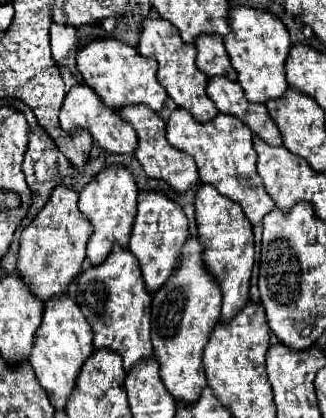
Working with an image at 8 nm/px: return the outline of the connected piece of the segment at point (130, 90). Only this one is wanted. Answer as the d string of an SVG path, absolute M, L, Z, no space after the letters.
M110 38L92 40L76 54L76 64L80 74L84 76L84 82L90 88L94 88L94 92L102 98L106 106L114 110L120 110L122 106L128 104L146 104L152 110L160 110L168 96L156 78L158 62L144 58L134 46L128 46L120 40Z

